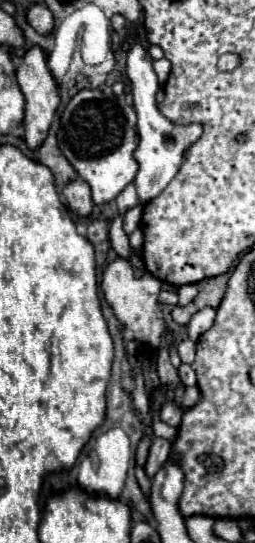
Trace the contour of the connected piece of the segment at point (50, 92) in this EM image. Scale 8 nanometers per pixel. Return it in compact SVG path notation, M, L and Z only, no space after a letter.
M32 47L22 63L20 63L20 69L16 71L16 77L18 77L18 85L24 93L24 99L26 99L26 115L24 115L24 141L28 145L28 149L38 149L42 145L42 141L46 139L48 135L48 129L50 129L50 123L54 119L54 113L56 113L56 107L60 103L60 97L58 97L58 85L46 65L46 55L40 47Z

